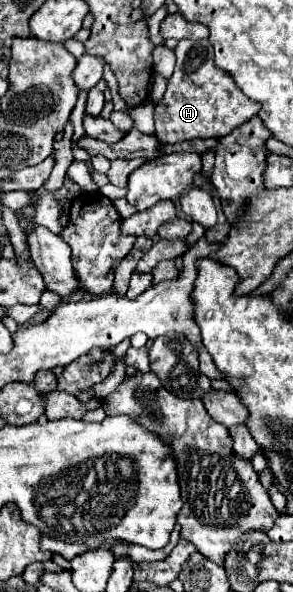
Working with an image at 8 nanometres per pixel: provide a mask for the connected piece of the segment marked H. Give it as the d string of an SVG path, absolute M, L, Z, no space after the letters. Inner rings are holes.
M181 39L175 55L175 73L169 79L163 99L155 105L155 137L161 143L223 137L259 113L259 105L241 93L233 77L215 67L209 39Z

